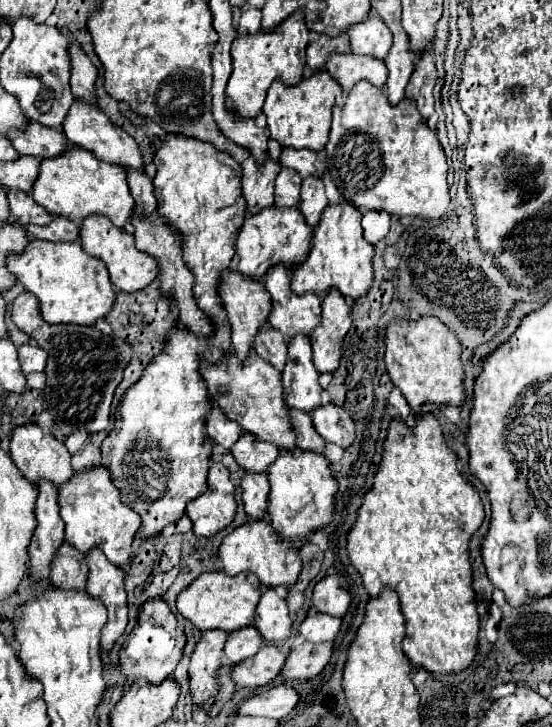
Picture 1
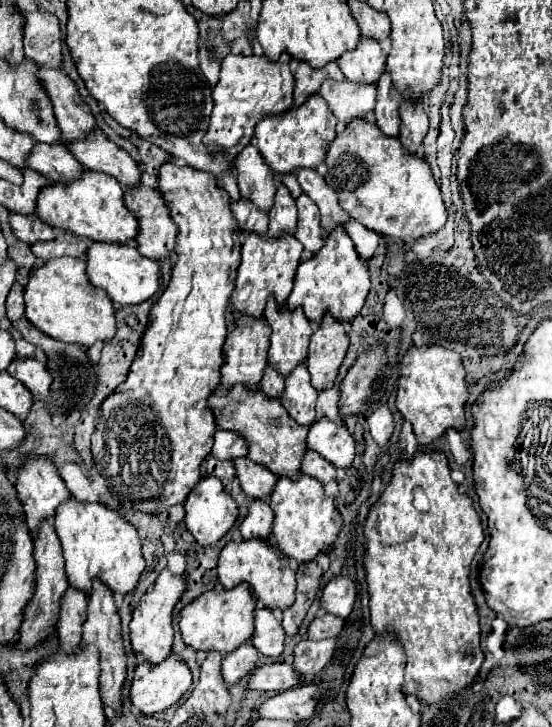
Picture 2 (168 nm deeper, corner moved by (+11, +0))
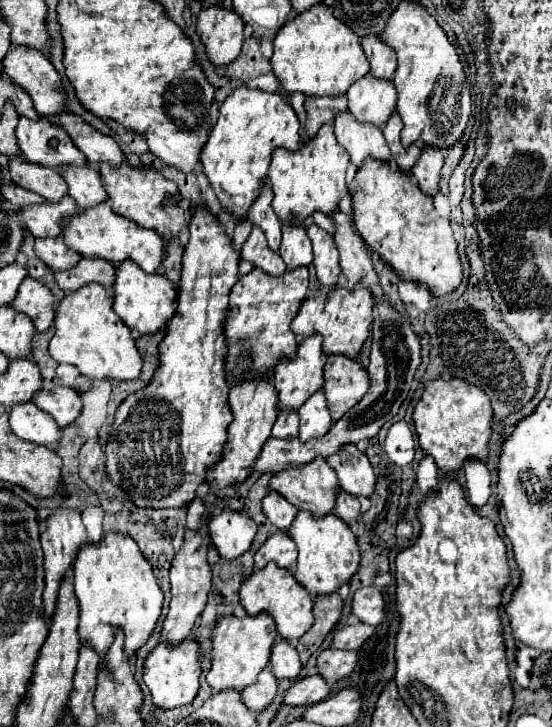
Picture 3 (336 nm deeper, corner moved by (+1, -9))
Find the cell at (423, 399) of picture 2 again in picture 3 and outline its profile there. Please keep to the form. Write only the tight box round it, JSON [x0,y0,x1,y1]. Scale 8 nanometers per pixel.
[414,379,490,473]

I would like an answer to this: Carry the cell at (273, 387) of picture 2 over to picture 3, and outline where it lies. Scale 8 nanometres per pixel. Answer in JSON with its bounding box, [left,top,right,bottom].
[272,409,298,439]

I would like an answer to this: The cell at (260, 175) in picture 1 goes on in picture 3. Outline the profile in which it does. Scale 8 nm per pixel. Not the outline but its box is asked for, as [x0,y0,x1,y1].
[242,225,286,277]

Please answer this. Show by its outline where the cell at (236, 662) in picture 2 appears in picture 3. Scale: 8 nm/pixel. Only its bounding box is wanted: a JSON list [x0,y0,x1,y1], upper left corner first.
[242,667,276,711]

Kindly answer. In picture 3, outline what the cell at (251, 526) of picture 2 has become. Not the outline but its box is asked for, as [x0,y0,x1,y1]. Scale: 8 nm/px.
[254,529,298,569]

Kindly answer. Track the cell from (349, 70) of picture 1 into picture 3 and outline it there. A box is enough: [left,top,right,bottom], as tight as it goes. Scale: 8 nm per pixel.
[334,111,392,167]

